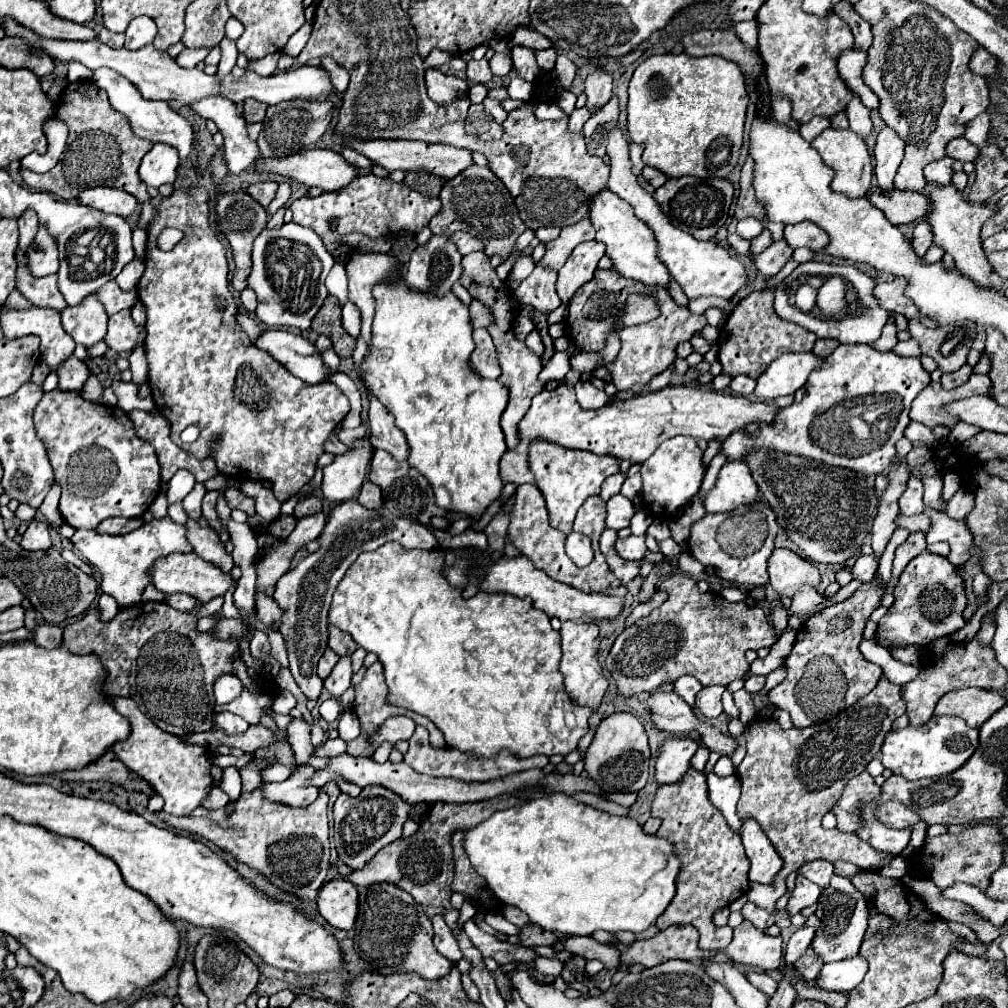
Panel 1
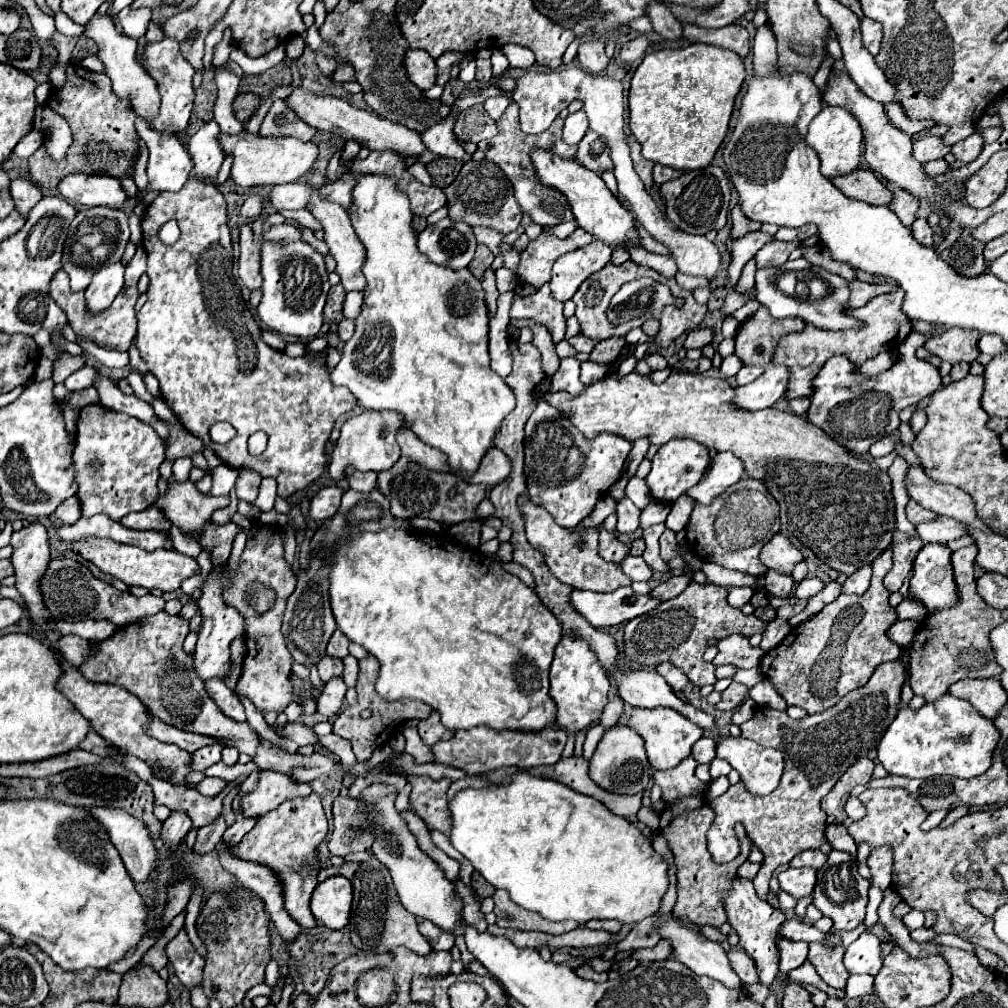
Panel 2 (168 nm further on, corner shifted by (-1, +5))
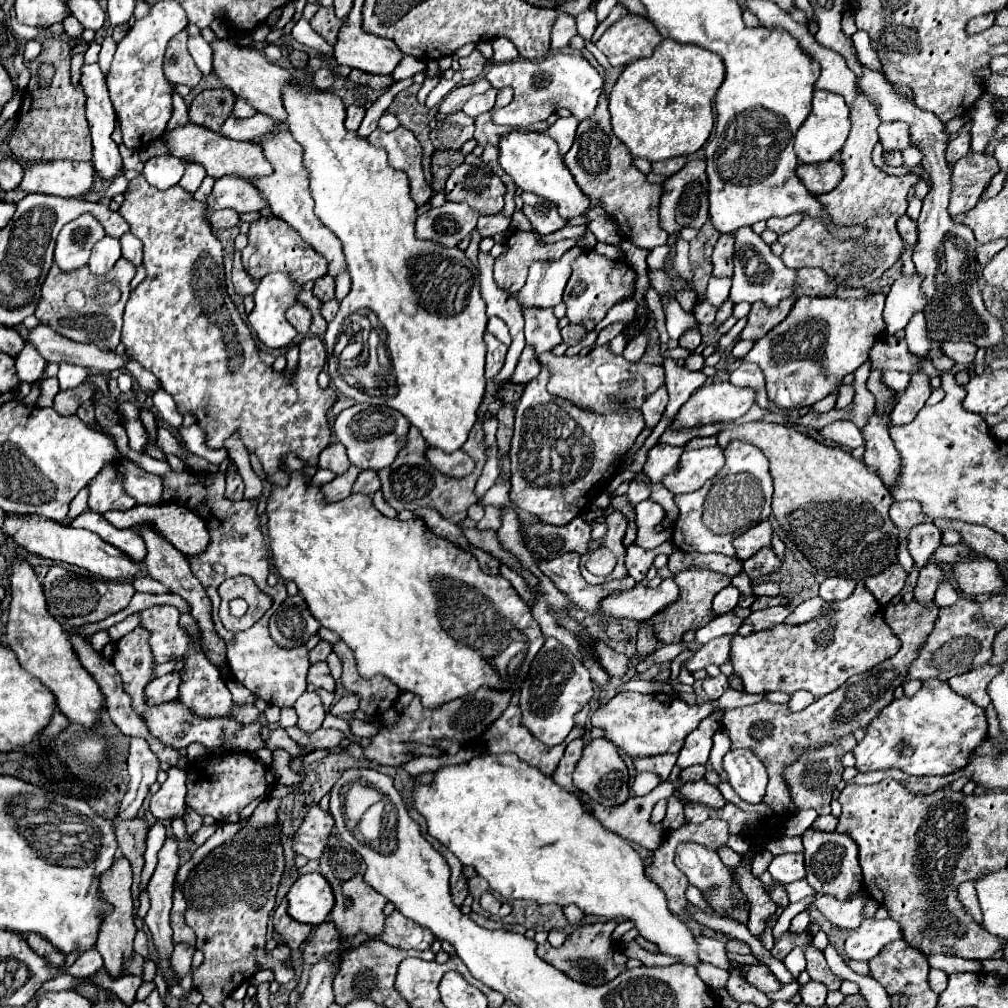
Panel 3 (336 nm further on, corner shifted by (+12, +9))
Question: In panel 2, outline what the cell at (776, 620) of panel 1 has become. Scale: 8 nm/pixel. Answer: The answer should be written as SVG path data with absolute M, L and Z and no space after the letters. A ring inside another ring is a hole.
M766 570L764 574L764 588L768 592L772 592L774 596L790 596L792 588L794 588L794 578L790 574L780 574L776 570Z

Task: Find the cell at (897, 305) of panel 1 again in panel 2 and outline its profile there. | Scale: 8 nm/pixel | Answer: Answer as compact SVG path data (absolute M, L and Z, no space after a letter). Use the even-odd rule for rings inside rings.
M852 280L848 282L850 286L850 298L846 302L848 308L860 308L864 304L868 304L872 298L892 290L892 284L868 284L868 282L860 282L860 280Z

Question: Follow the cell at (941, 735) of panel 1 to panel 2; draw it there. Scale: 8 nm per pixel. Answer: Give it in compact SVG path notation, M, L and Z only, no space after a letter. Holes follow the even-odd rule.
M944 694L942 698L924 704L918 710L902 706L898 716L888 726L878 742L878 760L888 774L908 778L956 776L976 778L992 766L994 748L1000 740L1000 730L990 718L984 718L966 700Z

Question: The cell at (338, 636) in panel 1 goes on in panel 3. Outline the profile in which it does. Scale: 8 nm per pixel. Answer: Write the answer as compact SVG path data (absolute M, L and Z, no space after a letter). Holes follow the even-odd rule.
M319 640L319 644L309 652L309 660L311 660L311 664L325 660L325 658L329 656L329 652L331 652L331 650L333 650L333 648L331 648L331 644L329 644L329 642Z

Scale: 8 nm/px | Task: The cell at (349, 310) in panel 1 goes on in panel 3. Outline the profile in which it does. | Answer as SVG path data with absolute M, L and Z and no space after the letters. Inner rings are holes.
M343 272L343 274L337 278L335 300L337 300L337 302L341 302L349 292L351 292L351 278L349 278L349 272Z

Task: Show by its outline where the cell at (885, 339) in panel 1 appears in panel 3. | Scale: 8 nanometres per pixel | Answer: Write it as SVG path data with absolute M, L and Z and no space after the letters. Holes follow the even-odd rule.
M885 294L865 296L865 306L857 300L843 298L811 298L795 300L789 316L753 344L745 362L753 362L765 376L769 400L783 408L813 406L831 394L845 374L855 372L867 358L871 348L883 340Z

